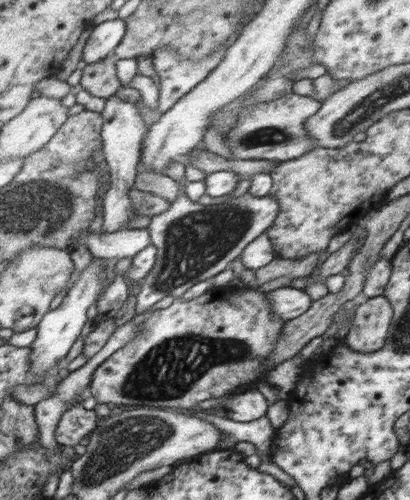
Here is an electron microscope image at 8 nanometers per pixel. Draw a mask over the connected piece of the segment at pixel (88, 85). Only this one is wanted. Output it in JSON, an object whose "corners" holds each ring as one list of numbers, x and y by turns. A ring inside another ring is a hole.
{"corners":[[115,58,87,64,83,69,78,87,102,98,113,95,121,87,115,74]]}

